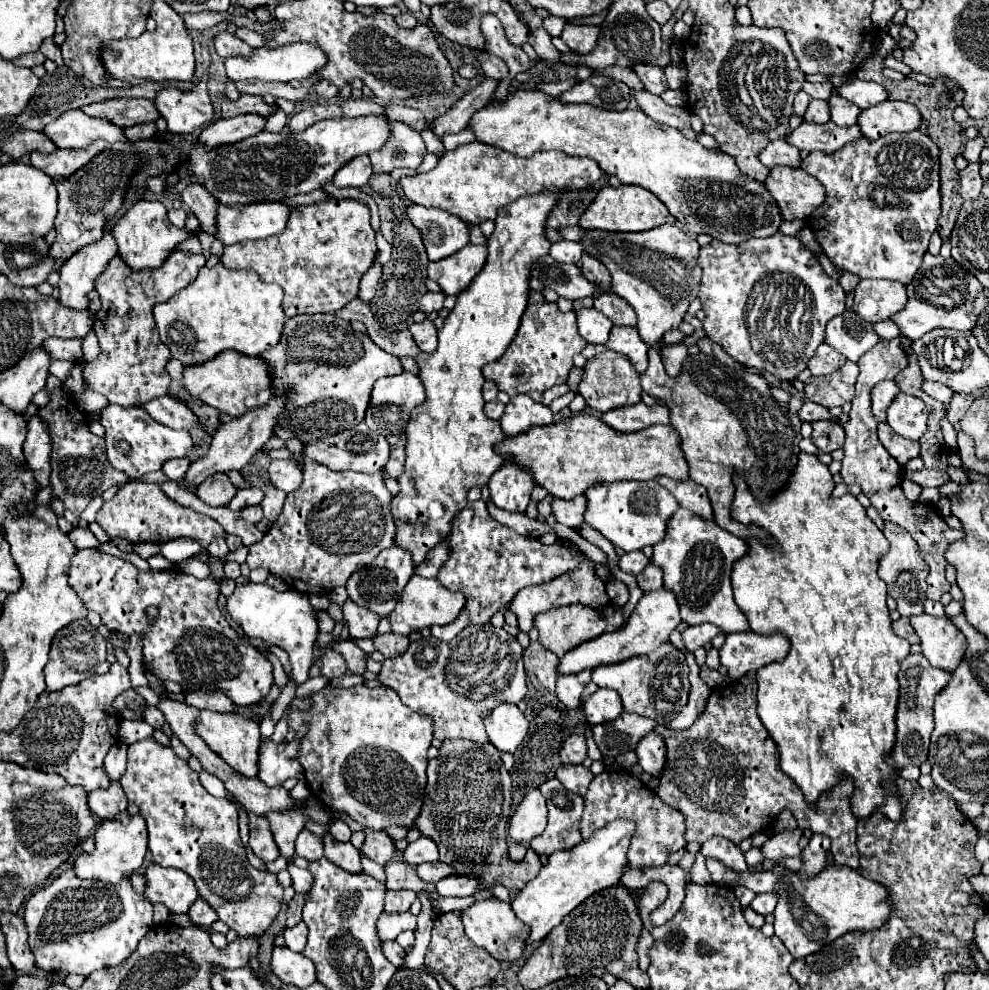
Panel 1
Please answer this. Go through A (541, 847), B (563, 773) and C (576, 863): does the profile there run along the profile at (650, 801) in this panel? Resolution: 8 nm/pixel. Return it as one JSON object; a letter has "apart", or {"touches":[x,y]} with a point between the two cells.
{"A":{"touches":[580,819]},"B":{"touches":[588,786]},"C":{"touches":[631,835]}}

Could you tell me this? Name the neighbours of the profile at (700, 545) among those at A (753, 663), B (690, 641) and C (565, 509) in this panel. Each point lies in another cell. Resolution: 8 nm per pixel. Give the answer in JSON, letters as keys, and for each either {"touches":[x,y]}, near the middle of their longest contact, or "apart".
{"A":{"touches":[738,631]},"B":{"touches":[708,622]},"C":"apart"}

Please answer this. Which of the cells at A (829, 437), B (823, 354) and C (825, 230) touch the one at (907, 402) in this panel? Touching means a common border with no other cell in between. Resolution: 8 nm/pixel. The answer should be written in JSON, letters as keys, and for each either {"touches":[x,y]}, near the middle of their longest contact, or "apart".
{"A":"apart","B":"apart","C":"apart"}

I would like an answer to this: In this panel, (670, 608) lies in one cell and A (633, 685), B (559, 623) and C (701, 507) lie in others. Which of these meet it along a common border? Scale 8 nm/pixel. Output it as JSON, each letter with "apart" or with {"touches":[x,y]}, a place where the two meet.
{"A":{"touches":[629,657]},"B":{"touches":[593,638]},"C":"apart"}

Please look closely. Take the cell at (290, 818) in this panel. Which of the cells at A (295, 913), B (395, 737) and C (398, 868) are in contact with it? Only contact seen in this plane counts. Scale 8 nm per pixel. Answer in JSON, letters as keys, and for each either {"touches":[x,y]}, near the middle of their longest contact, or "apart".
{"A":"apart","B":{"touches":[321,803]},"C":"apart"}

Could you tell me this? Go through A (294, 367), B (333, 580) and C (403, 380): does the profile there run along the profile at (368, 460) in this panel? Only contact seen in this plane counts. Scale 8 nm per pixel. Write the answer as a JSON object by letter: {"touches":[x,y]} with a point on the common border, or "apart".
{"A":{"touches":[334,434]},"B":{"touches":[339,470]},"C":{"touches":[374,430]}}

